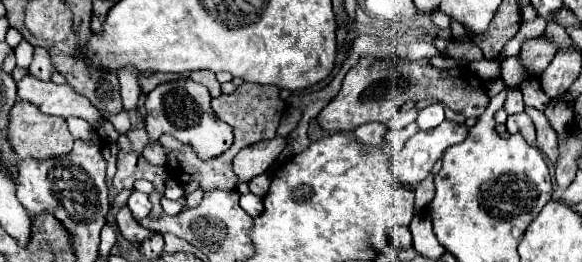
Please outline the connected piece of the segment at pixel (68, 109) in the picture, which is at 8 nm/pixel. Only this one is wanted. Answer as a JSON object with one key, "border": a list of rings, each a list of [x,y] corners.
{"border":[[[25,75],[19,83],[19,99],[35,103],[43,113],[49,115],[61,115],[61,117],[81,117],[89,121],[97,133],[107,141],[117,141],[119,133],[115,127],[105,121],[99,111],[91,105],[89,99],[83,99],[83,95],[71,91],[67,85],[57,85],[53,81],[41,81],[33,75]]]}

